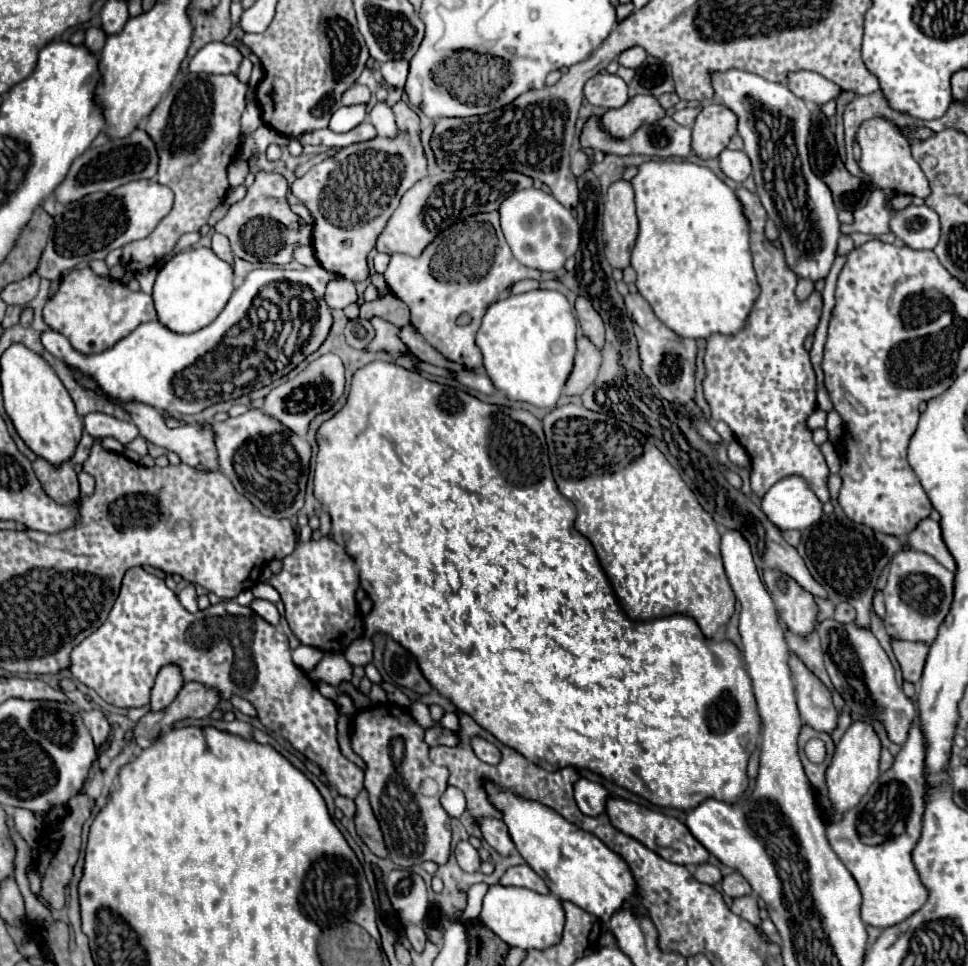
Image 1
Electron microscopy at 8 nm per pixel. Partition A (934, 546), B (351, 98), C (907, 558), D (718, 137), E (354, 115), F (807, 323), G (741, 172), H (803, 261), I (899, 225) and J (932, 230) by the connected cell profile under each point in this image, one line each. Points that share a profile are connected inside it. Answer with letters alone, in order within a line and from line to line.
A
B
C
D
E
F
G
H
I J

